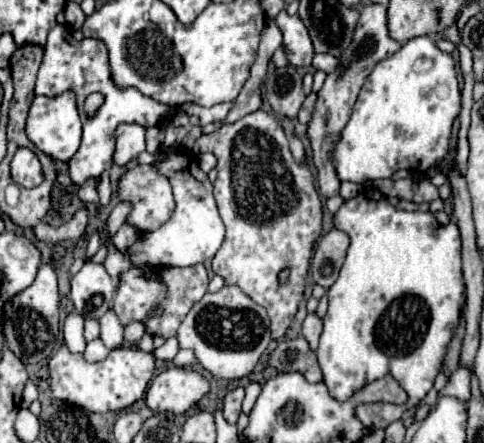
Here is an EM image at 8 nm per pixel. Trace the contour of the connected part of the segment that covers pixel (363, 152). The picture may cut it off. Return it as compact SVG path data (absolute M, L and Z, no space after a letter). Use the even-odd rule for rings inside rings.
M422 35L410 39L400 51L380 61L372 73L366 77L360 95L354 103L352 115L344 129L340 131L340 139L334 143L332 165L342 181L364 183L374 179L386 179L398 169L420 171L426 173L436 159L446 159L450 153L450 137L454 119L460 113L460 87L456 79L454 59L450 53L442 53L436 43Z

